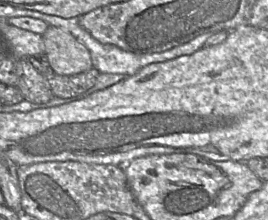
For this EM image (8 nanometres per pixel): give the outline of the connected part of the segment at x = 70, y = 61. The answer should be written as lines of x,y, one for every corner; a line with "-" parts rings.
49,26
42,37
45,56
56,75
77,75
93,68
89,50
69,32

